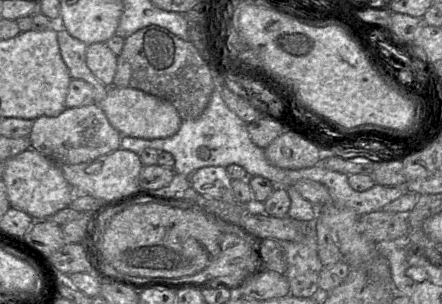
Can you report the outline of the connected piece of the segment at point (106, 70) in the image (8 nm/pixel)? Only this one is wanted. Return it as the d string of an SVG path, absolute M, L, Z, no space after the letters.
M106 43L87 45L86 64L91 73L105 86L113 86L117 69L117 56Z

